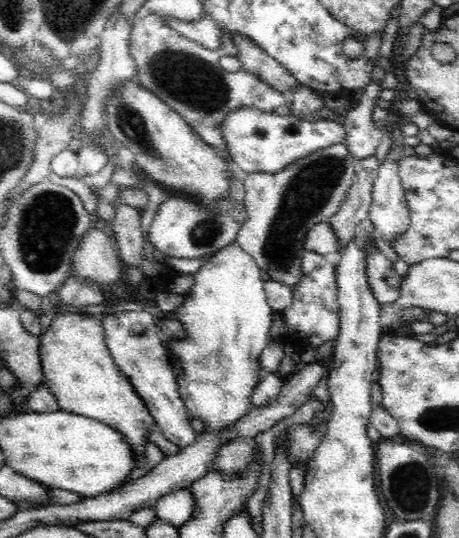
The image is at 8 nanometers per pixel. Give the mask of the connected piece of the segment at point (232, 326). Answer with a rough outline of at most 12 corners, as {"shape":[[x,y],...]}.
{"shape":[[237,242],[193,274],[166,348],[198,434],[250,414],[274,310]]}

